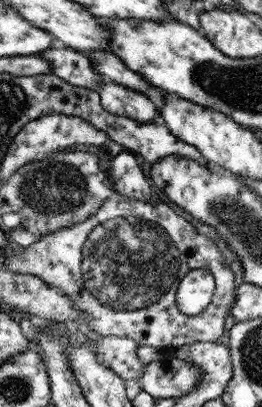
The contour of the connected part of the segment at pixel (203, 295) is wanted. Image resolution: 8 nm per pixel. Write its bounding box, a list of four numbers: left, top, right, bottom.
[176,268,213,316]

